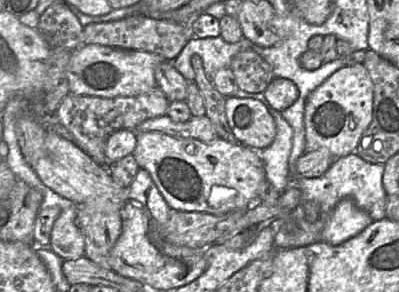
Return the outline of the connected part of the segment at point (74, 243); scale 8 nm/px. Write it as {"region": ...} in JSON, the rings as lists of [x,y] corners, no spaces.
{"region":[[[61,201],[61,205],[61,213],[55,220],[51,230],[49,249],[53,250],[64,260],[78,259],[85,254],[85,237],[82,230],[77,225],[79,206],[72,201]]]}

